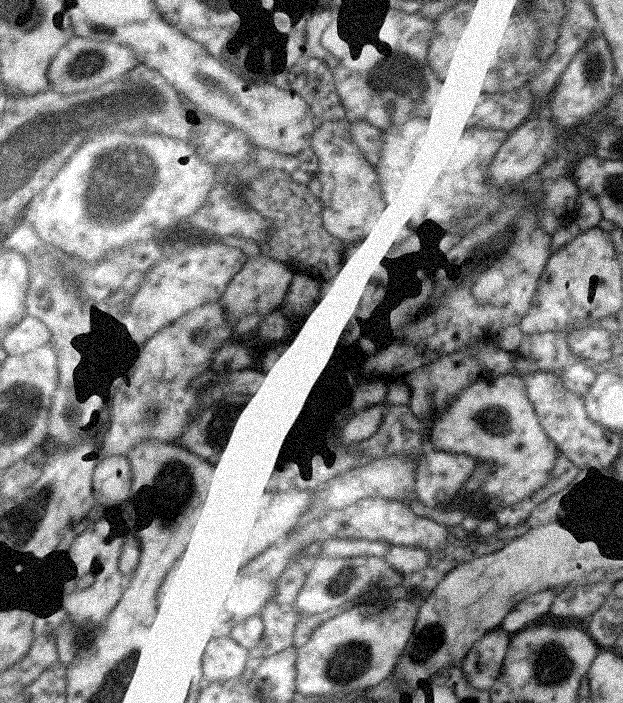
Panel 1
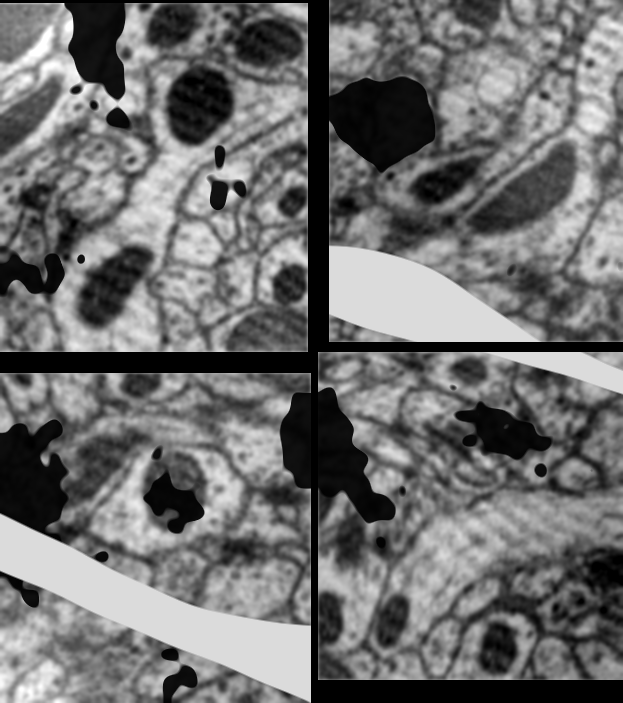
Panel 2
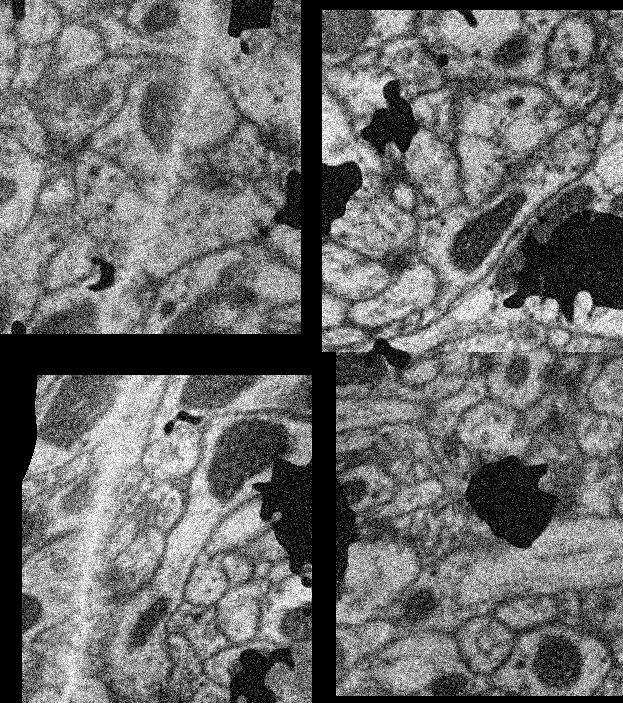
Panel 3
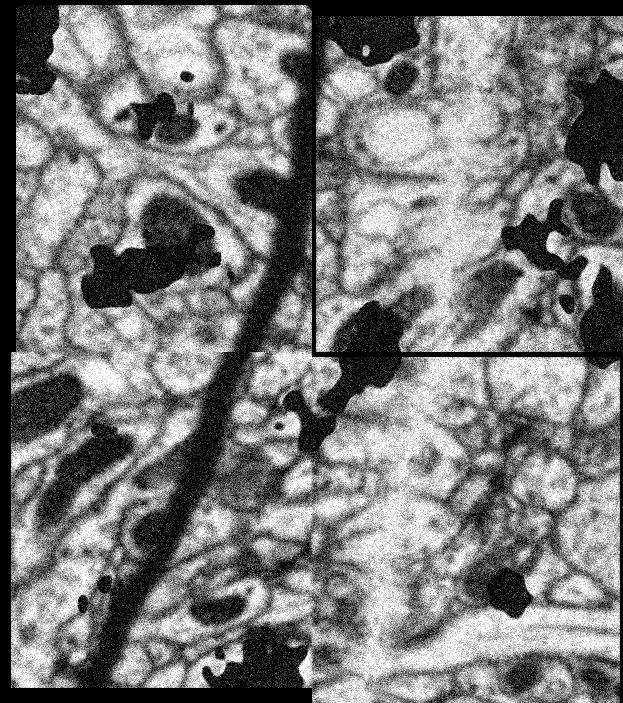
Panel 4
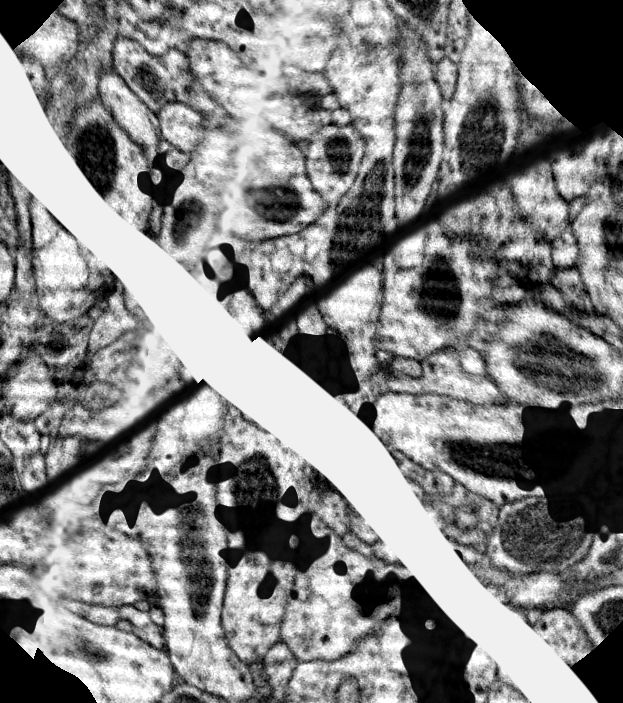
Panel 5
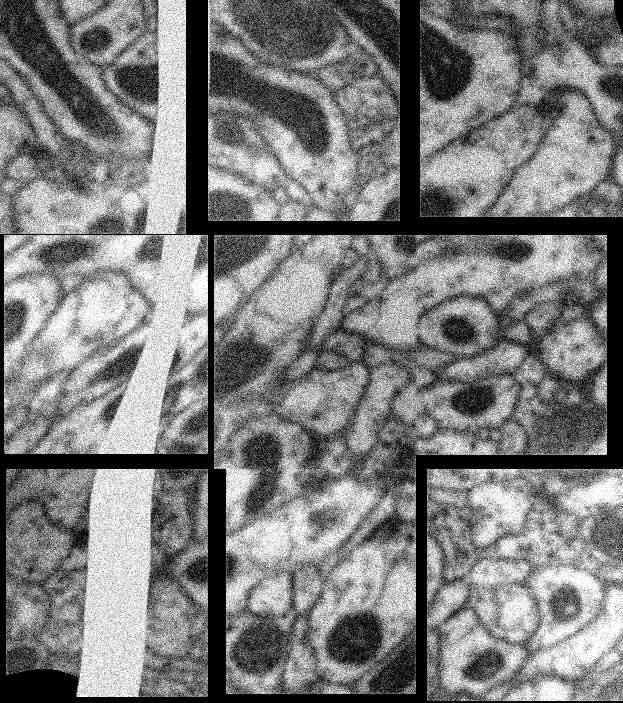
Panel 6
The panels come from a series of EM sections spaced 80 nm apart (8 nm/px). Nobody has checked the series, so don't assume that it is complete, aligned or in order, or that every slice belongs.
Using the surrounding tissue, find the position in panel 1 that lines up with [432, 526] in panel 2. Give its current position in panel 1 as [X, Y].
[462, 574]

